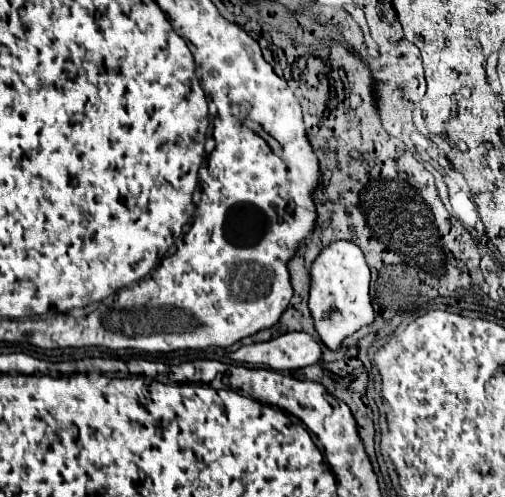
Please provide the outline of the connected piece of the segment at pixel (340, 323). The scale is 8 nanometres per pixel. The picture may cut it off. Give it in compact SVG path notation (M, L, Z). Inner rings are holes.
M337 241L323 251L311 271L311 295L309 295L309 309L313 315L315 329L321 341L331 349L337 351L343 341L359 331L363 325L371 325L375 319L375 311L371 305L369 295L369 267L365 263L365 255L353 243Z

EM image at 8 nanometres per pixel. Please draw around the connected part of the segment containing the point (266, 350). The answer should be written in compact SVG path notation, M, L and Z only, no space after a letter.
M285 333L265 343L243 345L229 353L233 361L267 365L275 371L303 368L319 361L321 347L311 335L305 333Z

